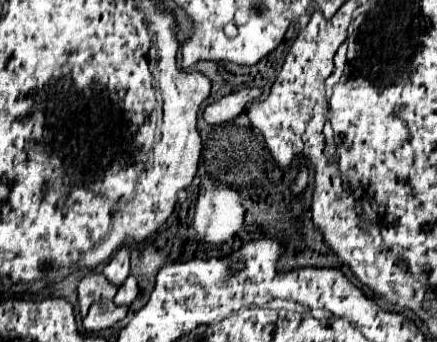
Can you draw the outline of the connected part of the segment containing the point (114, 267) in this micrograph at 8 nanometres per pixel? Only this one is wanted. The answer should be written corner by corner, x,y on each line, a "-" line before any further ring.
122,247
122,249
104,265
102,273
104,273
104,277
106,277
112,285
120,287
120,285
126,281
126,277
130,275
130,263
128,263
128,259
130,259
130,251
128,251
128,247

